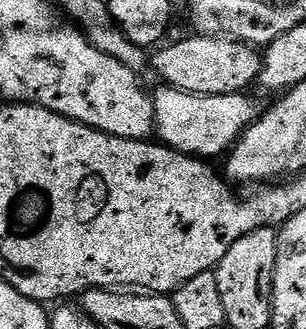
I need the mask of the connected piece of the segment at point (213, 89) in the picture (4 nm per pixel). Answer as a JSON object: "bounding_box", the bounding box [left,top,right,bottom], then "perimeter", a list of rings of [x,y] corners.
{"bounding_box":[151,35,263,97],"perimeter":[[[193,35],[190,41],[177,41],[174,45],[168,45],[158,48],[157,58],[151,61],[168,88],[193,93],[196,97],[215,97],[248,90],[248,85],[252,81],[254,84],[261,76],[263,61],[258,50],[242,45],[240,41]]]}

